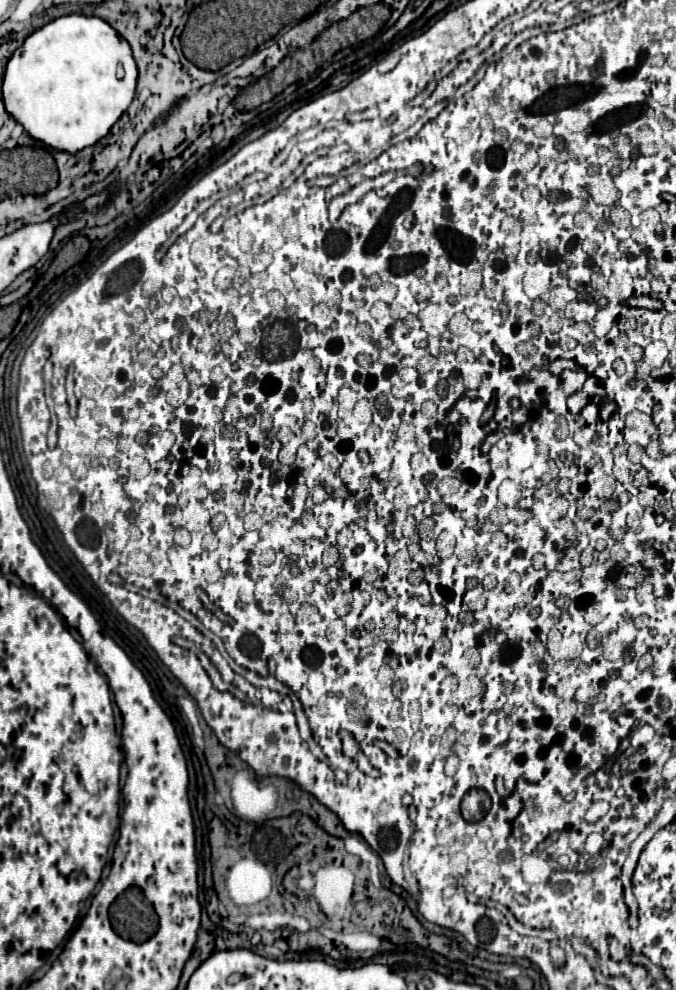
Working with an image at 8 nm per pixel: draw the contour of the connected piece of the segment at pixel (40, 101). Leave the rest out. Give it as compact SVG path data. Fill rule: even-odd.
M68 14L32 32L12 54L3 77L8 114L46 146L76 154L102 140L126 112L136 88L136 62L128 42L104 20Z

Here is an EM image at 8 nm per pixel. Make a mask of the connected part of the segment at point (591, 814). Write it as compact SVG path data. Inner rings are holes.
M597 801L593 803L585 814L585 820L588 822L598 821L608 812L609 807L609 804L604 801Z

